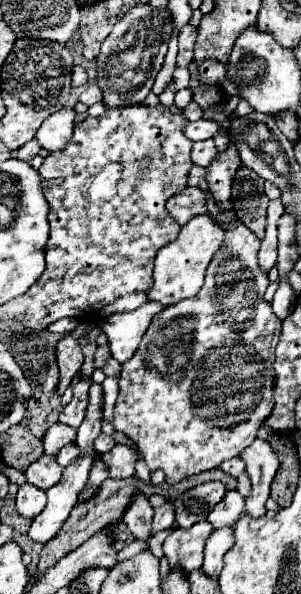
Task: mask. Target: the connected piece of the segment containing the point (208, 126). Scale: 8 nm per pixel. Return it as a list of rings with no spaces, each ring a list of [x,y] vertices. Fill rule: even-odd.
[[[199,119],[199,121],[187,123],[187,127],[183,131],[191,141],[203,141],[203,139],[213,139],[215,133],[221,131],[221,125],[215,121],[209,121],[209,119]]]

